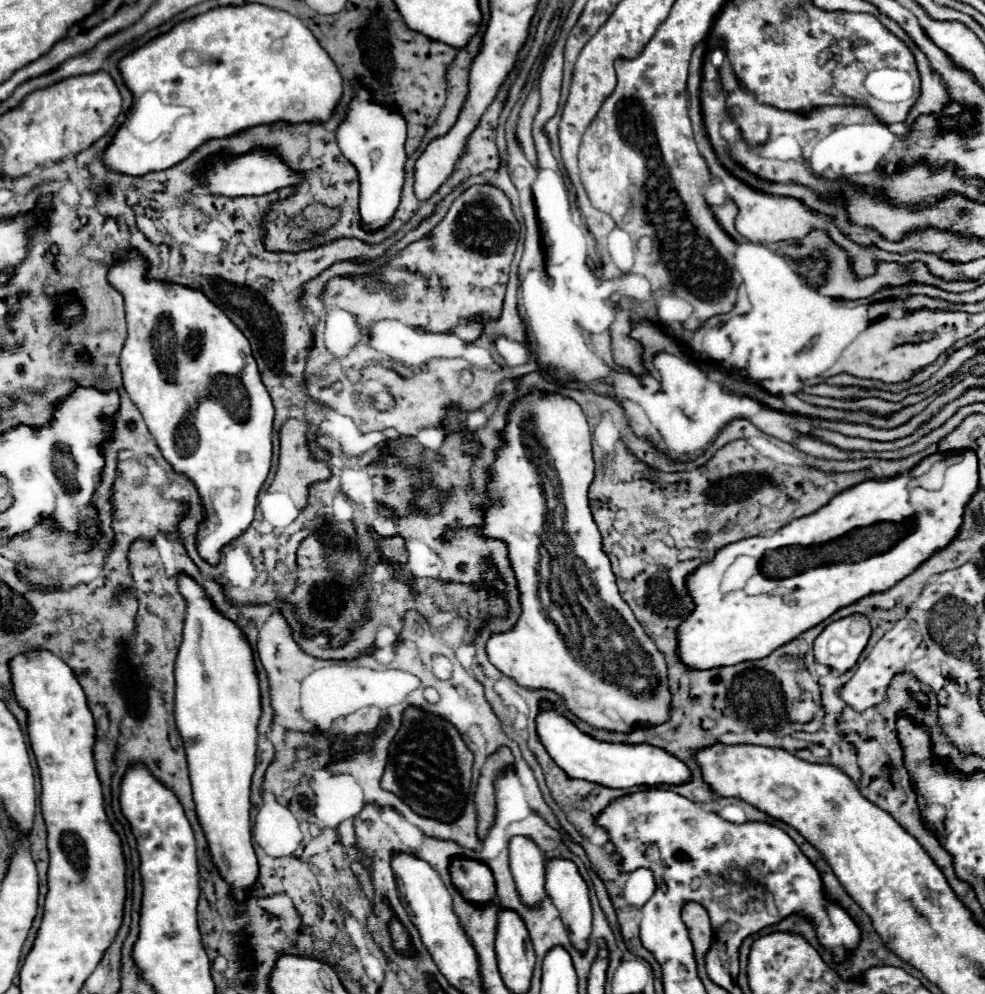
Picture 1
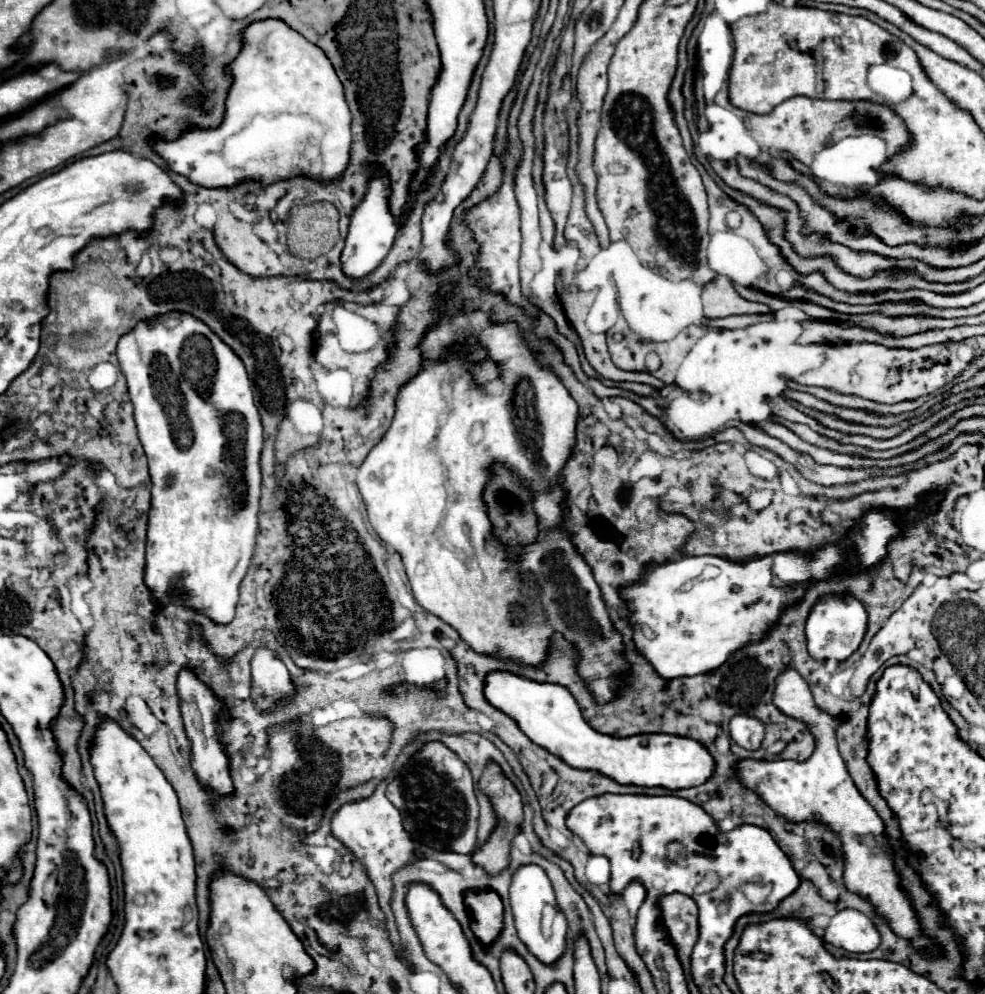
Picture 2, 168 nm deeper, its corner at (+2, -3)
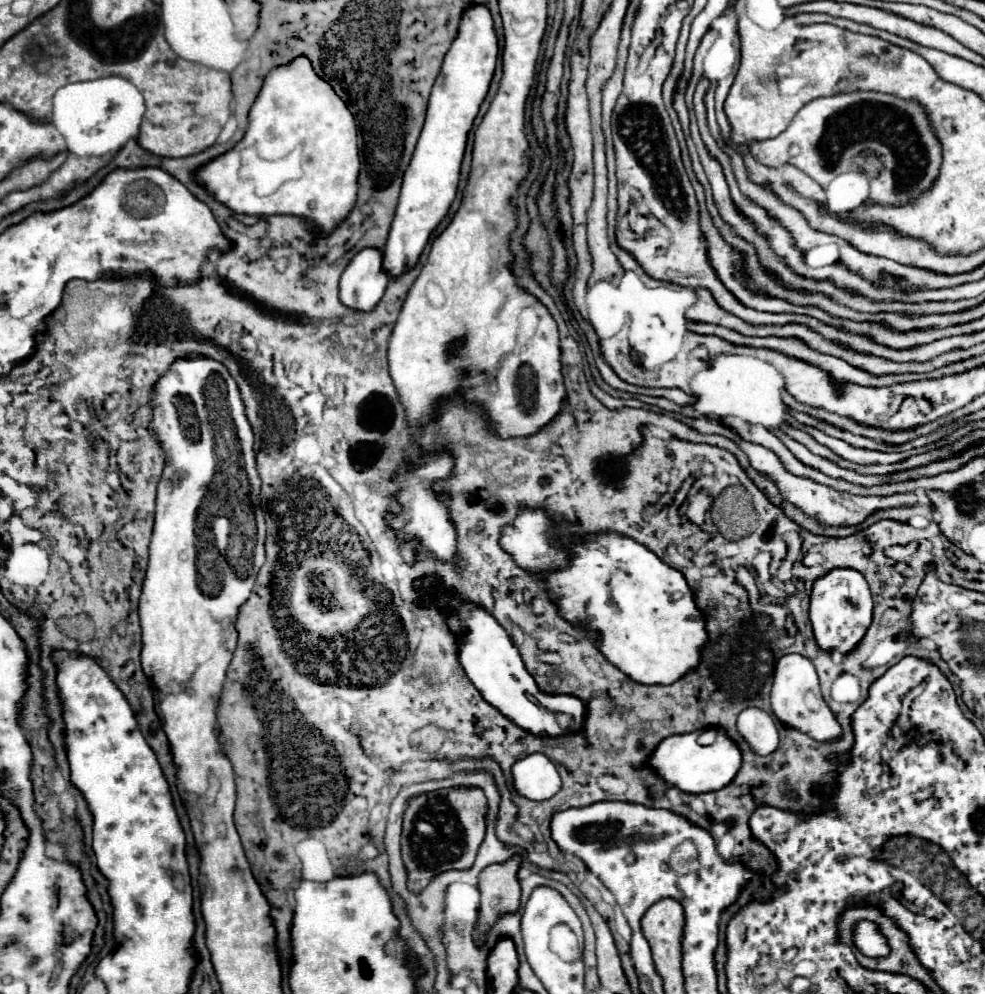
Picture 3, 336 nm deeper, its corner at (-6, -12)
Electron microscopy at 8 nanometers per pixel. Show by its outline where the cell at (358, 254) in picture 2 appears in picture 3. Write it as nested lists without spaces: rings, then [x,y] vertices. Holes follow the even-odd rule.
[[[366,248],[354,256],[340,278],[340,302],[346,308],[370,312],[384,296],[388,276],[382,270],[382,250]]]

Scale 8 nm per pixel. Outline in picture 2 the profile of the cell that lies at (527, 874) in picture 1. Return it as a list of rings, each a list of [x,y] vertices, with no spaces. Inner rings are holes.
[[[522,865],[516,869],[510,885],[510,905],[516,921],[516,929],[520,939],[528,945],[528,949],[546,965],[552,965],[564,953],[564,941],[556,937],[544,937],[542,933],[542,909],[546,905],[554,905],[554,891],[550,885],[548,875],[538,865]]]

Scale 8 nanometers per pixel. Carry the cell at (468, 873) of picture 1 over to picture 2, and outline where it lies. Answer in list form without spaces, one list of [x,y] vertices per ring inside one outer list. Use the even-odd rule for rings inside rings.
[[[482,889],[482,893],[464,893],[464,903],[470,913],[470,929],[484,943],[490,945],[502,929],[502,901],[492,889]]]

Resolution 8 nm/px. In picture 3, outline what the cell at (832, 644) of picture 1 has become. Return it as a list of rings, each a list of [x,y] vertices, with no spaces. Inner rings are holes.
[[[834,568],[820,576],[810,594],[810,620],[814,626],[816,642],[822,650],[840,650],[848,654],[866,634],[872,622],[872,596],[866,578],[858,570]]]

